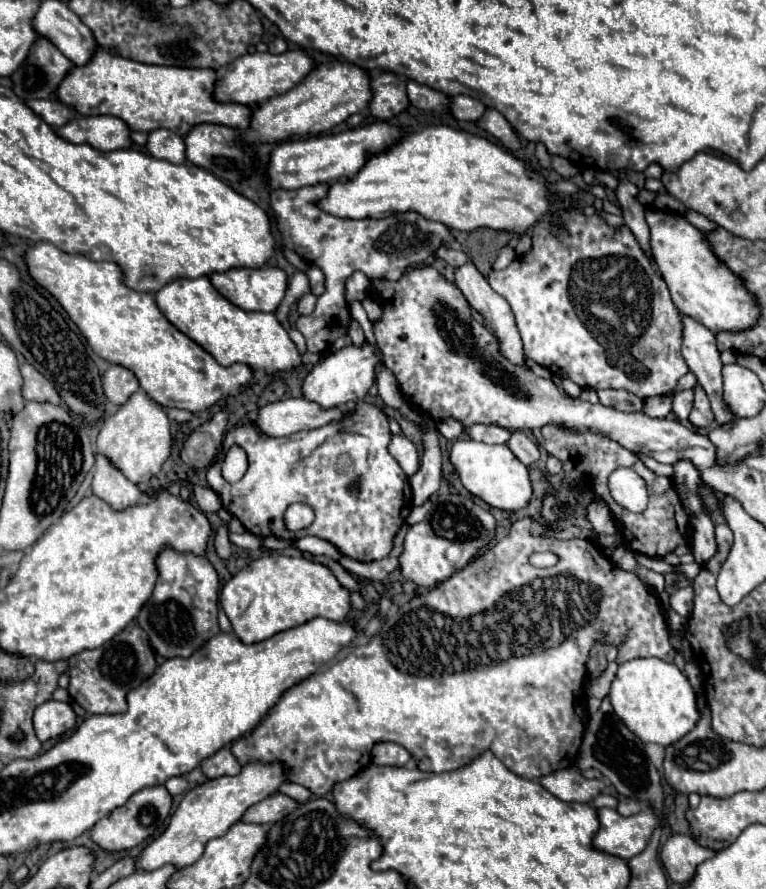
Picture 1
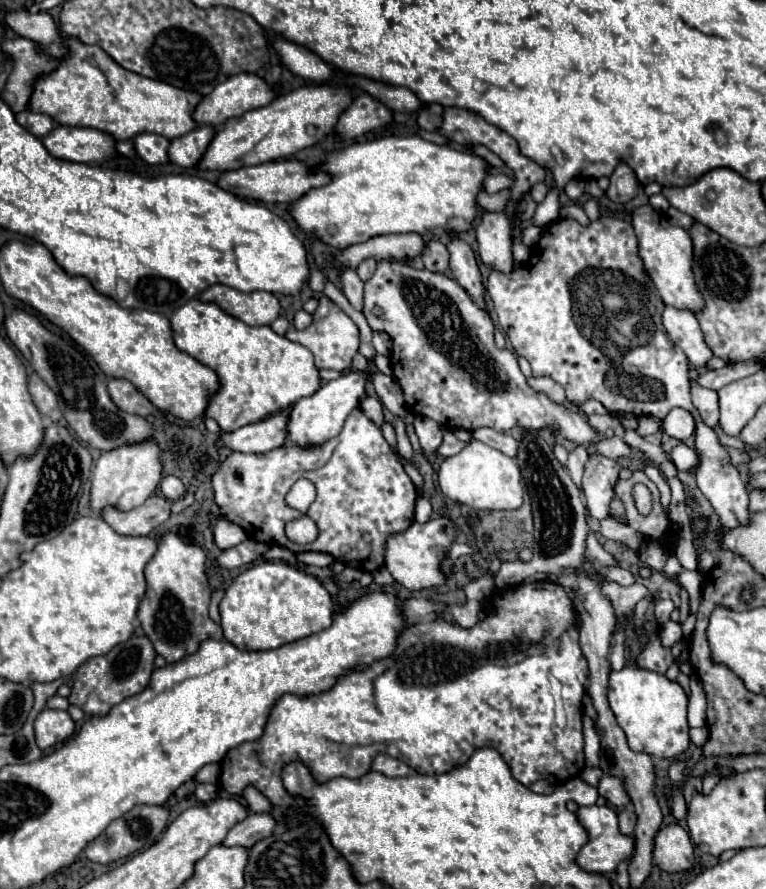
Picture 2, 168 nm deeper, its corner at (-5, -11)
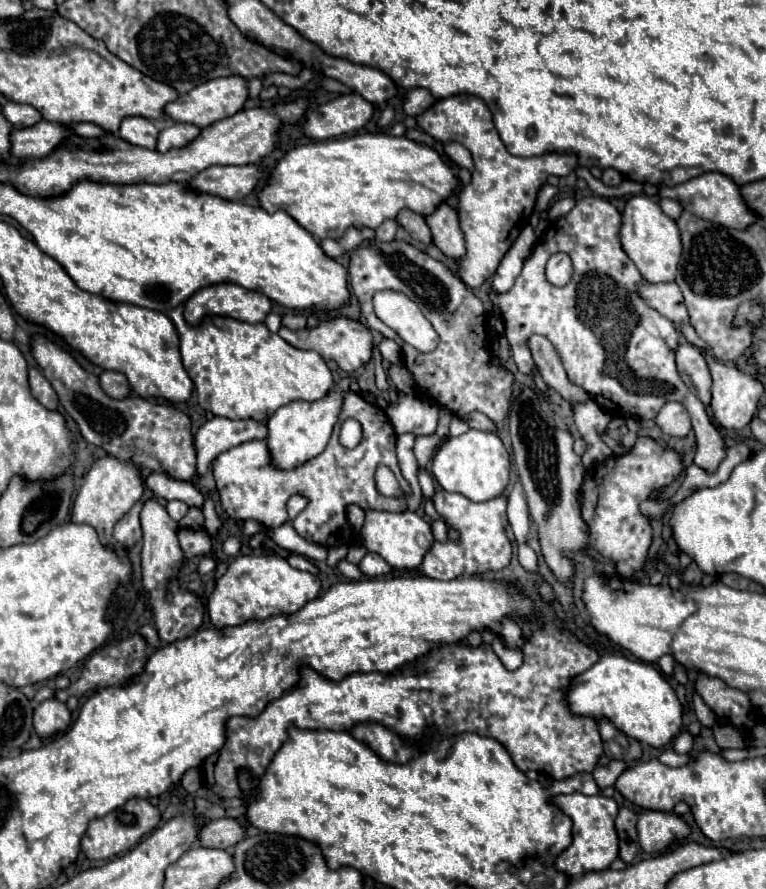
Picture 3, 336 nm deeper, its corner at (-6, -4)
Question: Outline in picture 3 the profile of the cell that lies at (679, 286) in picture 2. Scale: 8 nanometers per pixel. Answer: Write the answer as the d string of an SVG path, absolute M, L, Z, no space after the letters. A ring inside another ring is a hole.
M639 194L639 196L633 196L627 200L627 204L621 212L619 240L621 240L621 248L633 260L633 264L637 266L637 270L641 272L641 276L645 280L651 280L655 284L663 282L663 280L667 280L667 282L675 280L679 252L681 252L679 228L677 228L675 220L665 216L663 210L659 208L659 204L653 202L649 196Z

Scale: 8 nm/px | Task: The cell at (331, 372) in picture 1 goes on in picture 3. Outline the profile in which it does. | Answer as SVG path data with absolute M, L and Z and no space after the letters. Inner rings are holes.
M343 378L337 382L337 386L323 398L317 402L291 402L283 408L279 408L269 420L267 420L267 448L269 448L269 456L271 456L271 464L279 470L293 470L301 464L305 464L307 460L319 456L331 436L331 430L337 422L339 416L339 408L343 404L343 392L349 390L349 378Z

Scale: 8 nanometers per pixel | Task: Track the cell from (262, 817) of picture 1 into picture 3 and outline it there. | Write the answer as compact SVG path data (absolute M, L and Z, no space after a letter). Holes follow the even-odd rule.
M231 818L211 820L199 830L199 846L233 850L233 846L245 838L245 830Z

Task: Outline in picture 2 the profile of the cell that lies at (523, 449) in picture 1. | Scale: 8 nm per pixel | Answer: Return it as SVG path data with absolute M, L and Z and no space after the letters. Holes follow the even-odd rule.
M482 427L482 429L474 431L472 435L474 435L474 439L478 439L478 441L482 441L482 443L486 443L486 445L498 449L498 451L502 451L504 455L508 455L512 459L516 459L516 455L518 455L518 441L512 435L498 433L498 431L488 429L488 427Z

